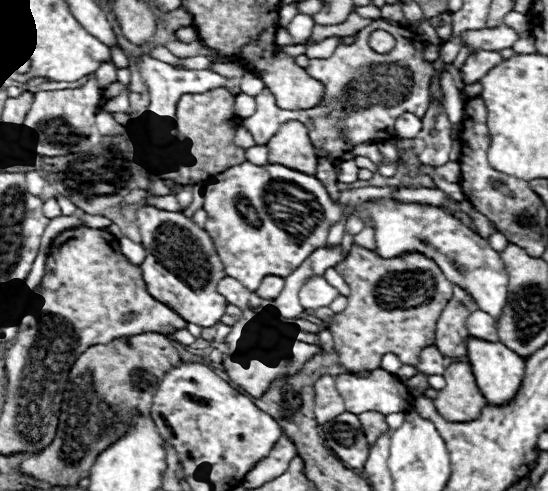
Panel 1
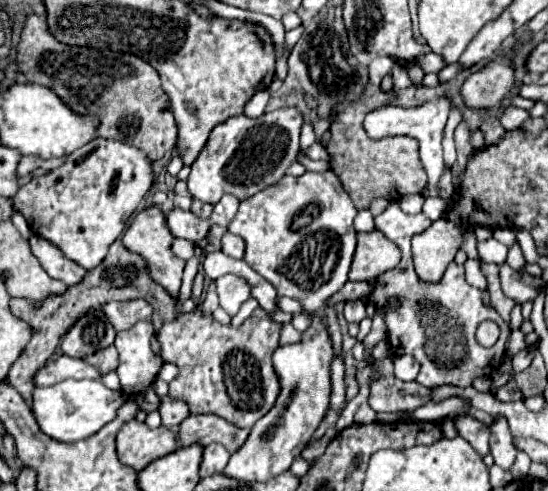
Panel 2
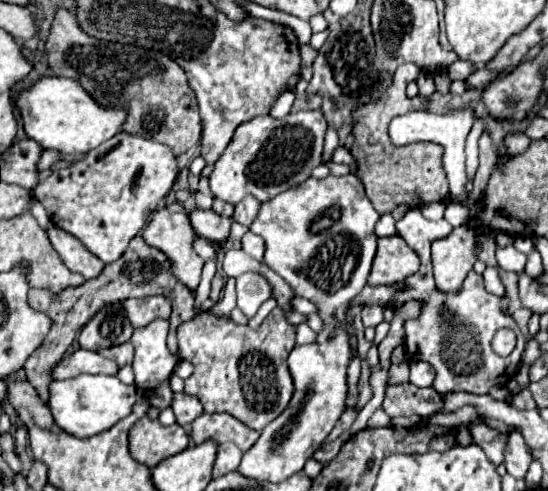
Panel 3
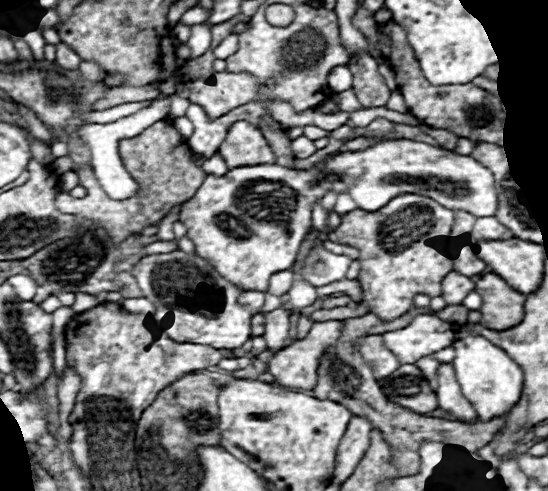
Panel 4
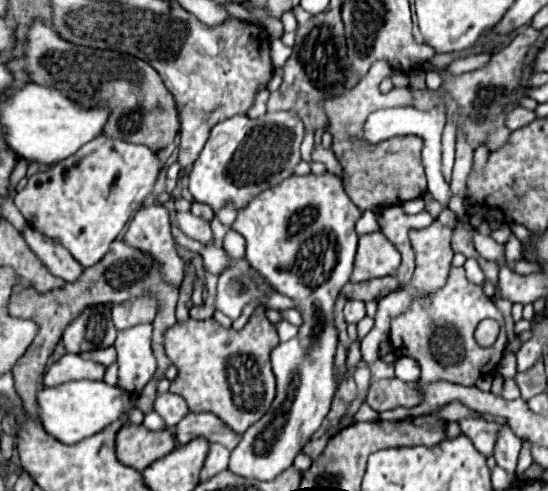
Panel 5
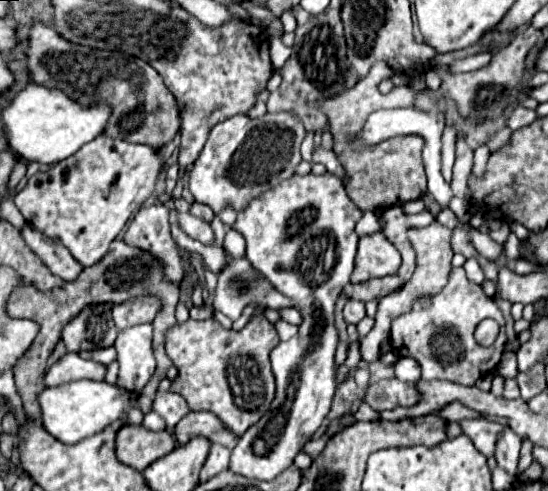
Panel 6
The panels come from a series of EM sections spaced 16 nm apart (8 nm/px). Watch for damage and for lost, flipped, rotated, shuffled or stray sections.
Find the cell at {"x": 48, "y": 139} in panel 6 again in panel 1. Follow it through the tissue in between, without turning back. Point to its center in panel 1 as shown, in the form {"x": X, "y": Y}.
{"x": 124, "y": 477}

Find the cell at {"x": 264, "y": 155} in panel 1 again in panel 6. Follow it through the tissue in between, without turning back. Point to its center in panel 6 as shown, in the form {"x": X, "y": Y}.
{"x": 370, "y": 224}

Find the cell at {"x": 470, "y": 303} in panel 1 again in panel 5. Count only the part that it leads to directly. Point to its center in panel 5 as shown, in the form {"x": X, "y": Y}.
{"x": 207, "y": 425}

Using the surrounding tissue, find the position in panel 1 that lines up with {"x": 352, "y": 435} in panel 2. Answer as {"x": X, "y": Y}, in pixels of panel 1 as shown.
{"x": 470, "y": 185}

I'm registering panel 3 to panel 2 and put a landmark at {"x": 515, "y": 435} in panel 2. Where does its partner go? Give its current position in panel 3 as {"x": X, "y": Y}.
{"x": 528, "y": 445}

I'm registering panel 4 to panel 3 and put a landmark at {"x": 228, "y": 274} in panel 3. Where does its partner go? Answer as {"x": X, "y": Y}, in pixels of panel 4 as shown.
{"x": 317, "y": 296}

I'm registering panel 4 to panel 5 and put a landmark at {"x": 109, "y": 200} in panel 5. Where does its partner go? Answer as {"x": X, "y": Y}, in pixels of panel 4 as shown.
{"x": 279, "y": 415}

